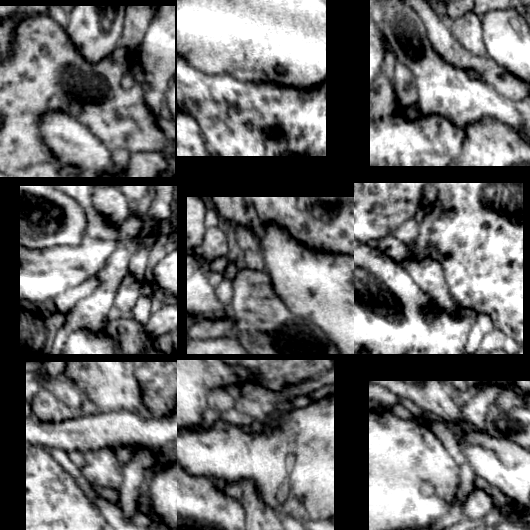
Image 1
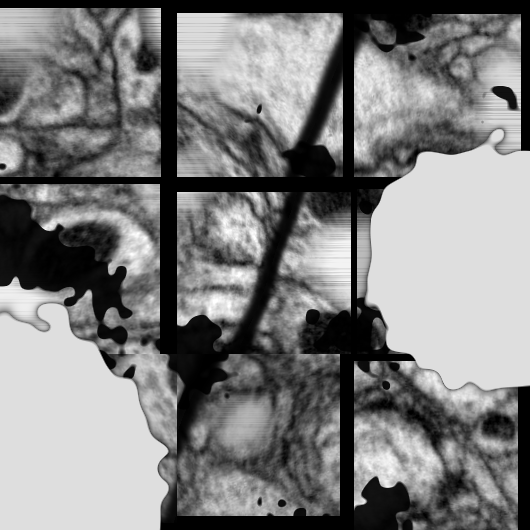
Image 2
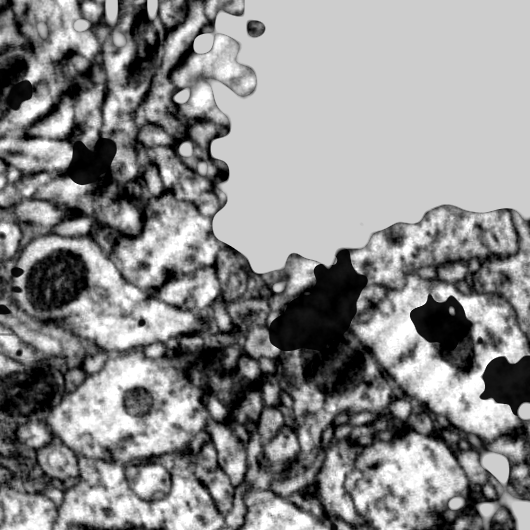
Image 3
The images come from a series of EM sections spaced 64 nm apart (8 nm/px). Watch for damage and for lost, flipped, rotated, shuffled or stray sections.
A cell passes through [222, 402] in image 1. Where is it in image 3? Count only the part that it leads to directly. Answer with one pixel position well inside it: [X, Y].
[271, 422]

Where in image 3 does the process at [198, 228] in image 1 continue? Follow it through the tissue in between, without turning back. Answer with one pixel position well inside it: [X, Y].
[177, 239]

